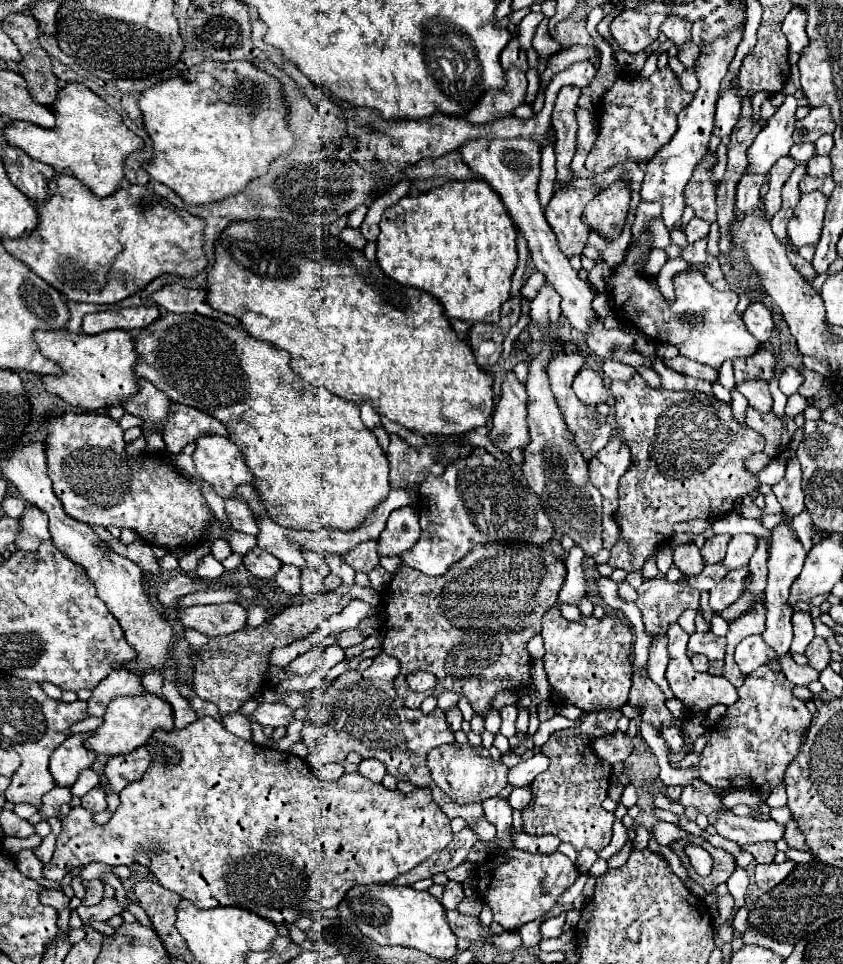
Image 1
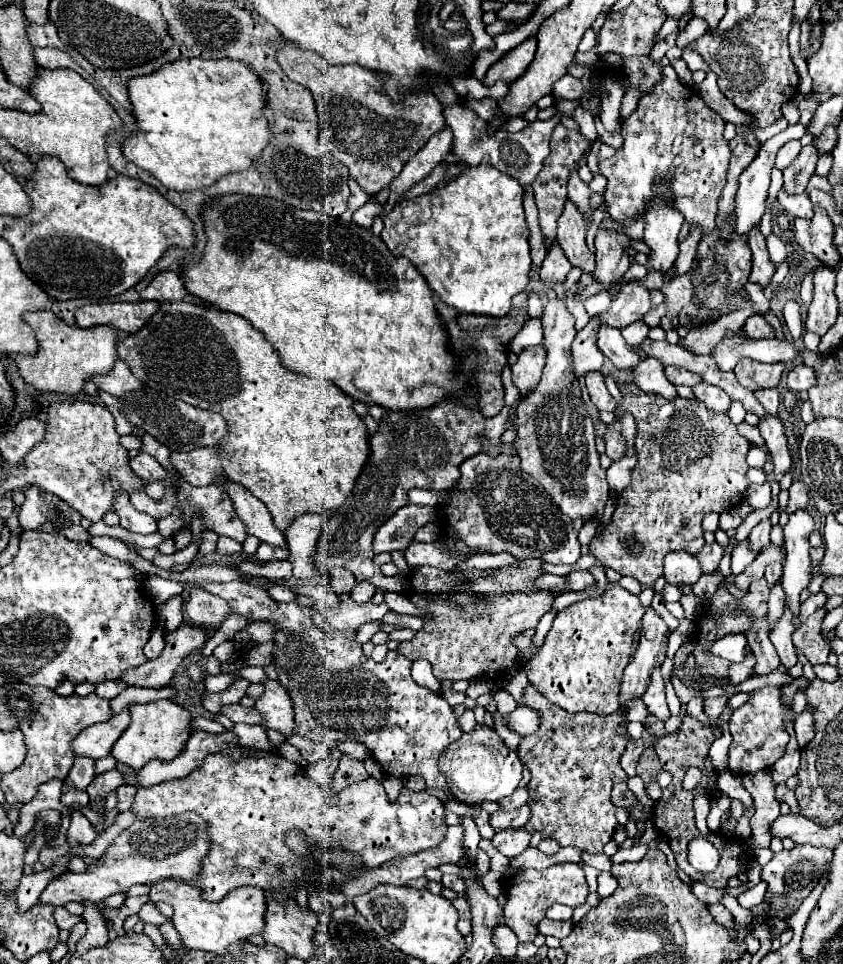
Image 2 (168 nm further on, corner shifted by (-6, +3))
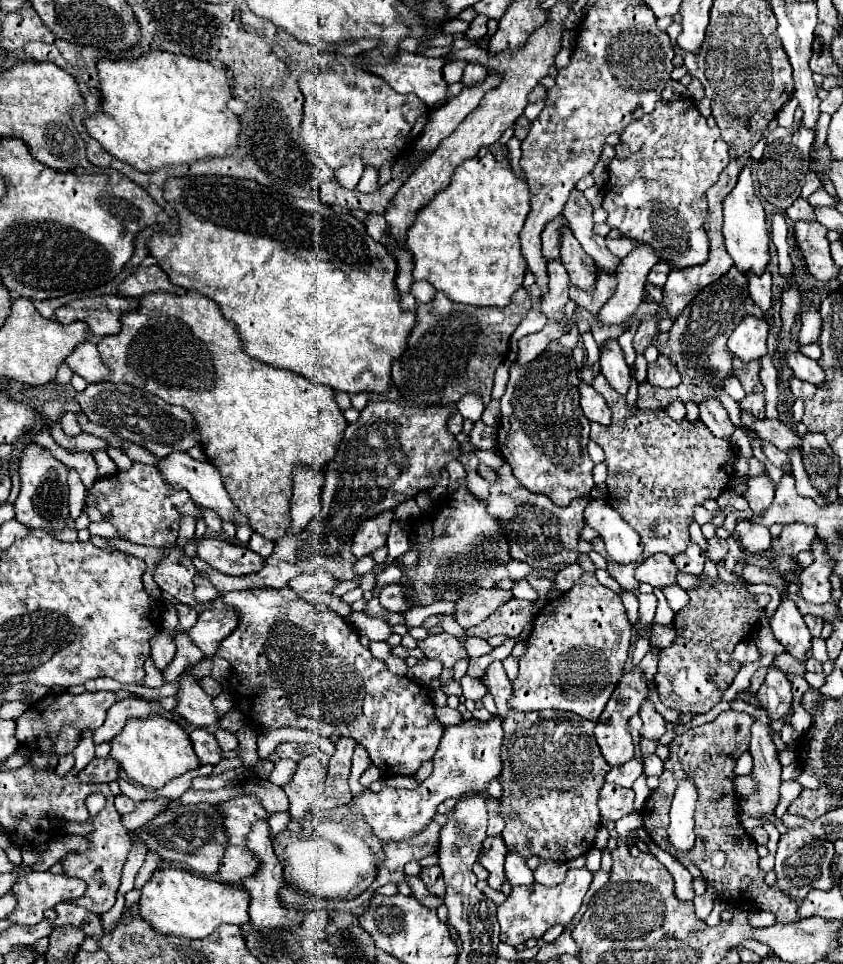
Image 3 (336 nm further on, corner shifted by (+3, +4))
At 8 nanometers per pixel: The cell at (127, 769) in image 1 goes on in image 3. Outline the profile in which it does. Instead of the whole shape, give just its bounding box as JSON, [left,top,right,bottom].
[192,728,222,764]

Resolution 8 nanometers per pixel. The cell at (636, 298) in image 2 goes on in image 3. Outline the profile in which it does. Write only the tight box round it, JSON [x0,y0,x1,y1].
[598,244,658,324]

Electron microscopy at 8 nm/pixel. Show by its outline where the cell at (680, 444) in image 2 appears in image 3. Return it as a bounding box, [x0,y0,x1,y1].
[590,374,736,590]

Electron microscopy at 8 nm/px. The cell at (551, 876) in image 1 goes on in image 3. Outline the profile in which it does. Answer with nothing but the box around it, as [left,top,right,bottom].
[498,866,594,946]

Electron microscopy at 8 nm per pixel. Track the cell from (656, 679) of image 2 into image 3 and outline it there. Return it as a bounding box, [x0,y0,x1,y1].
[640,700,666,738]

